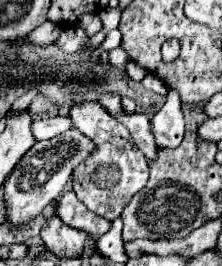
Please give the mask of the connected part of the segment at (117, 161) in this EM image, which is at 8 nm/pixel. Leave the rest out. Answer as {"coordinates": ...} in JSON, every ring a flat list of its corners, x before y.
{"coordinates":[[81,102,71,108,73,128,93,140,95,150,91,156,73,170,73,192,77,198,95,214,115,220,121,216,125,204,129,204,131,196,145,188,149,178,149,166,141,150,133,144,129,130,109,116,99,102]]}

